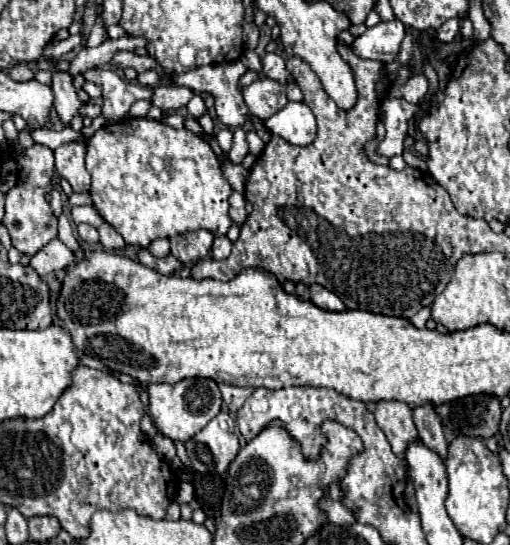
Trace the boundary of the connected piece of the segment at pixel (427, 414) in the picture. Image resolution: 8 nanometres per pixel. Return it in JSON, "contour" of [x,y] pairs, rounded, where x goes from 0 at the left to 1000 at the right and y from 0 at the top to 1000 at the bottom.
{"contour":[[[824,743],[820,750],[808,750],[808,765],[812,765],[812,780],[820,787],[820,802],[827,806],[827,813],[851,824],[867,842],[875,842],[878,809],[871,798],[871,780],[859,758],[851,754],[851,743]]]}

